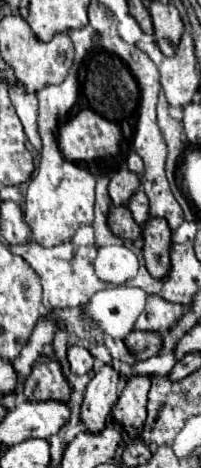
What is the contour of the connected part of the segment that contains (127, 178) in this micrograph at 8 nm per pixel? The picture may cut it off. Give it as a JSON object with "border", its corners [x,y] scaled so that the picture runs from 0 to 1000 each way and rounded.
{"border":[[[597,359],[557,372],[537,393],[537,415],[577,440],[617,440],[637,423],[697,402],[697,380],[637,359]]]}

